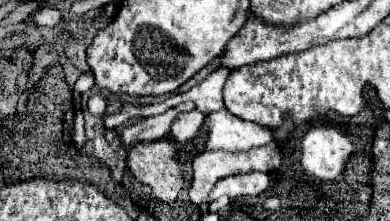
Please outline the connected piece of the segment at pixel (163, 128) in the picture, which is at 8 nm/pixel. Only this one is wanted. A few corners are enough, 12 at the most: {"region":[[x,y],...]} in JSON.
{"region":[[182,102],[164,114],[142,118],[124,128],[122,144],[154,142],[168,136],[180,112],[196,108]]}

